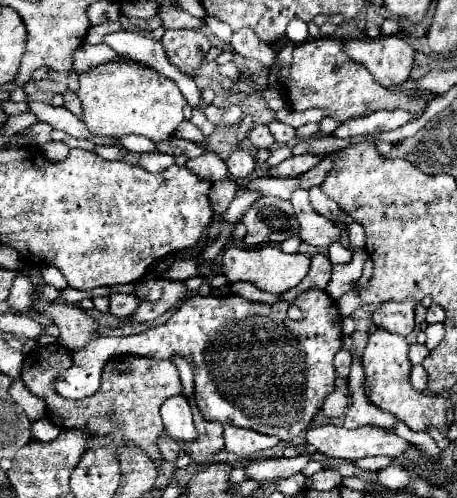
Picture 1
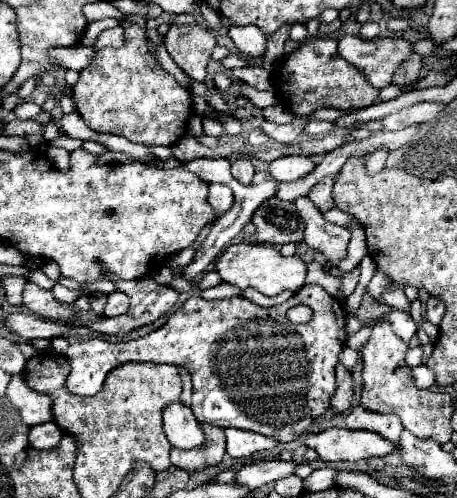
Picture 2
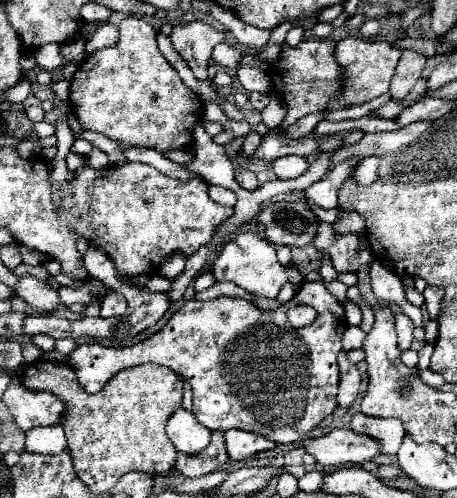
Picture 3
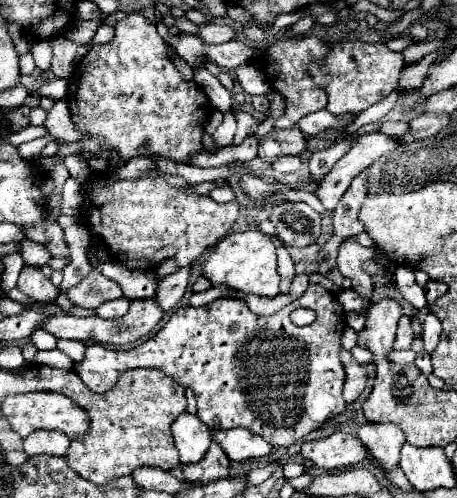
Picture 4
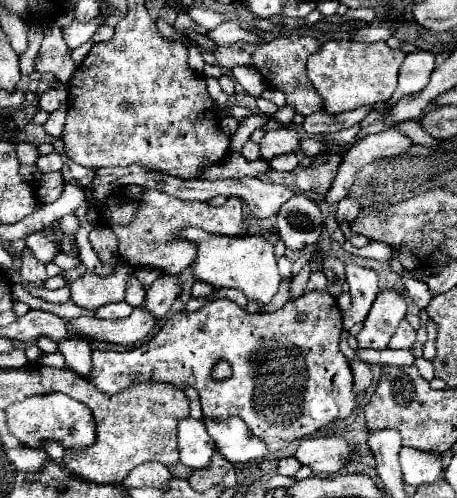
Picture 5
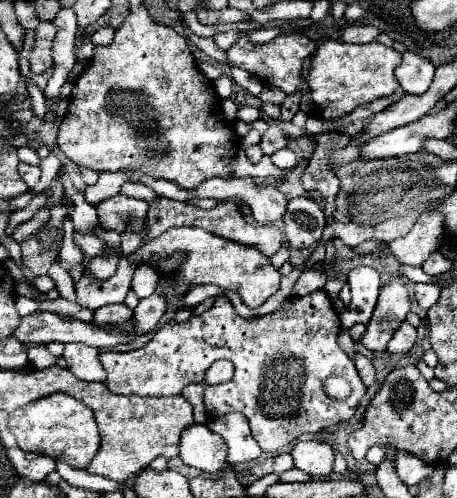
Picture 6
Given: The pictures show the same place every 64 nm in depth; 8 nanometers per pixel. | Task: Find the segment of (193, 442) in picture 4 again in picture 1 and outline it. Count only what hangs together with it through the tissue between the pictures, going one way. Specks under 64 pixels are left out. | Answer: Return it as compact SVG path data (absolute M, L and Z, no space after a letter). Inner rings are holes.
M174 396L168 398L162 404L162 420L164 420L164 428L168 430L168 434L174 440L196 440L196 428L192 424L192 410L188 406L186 396Z

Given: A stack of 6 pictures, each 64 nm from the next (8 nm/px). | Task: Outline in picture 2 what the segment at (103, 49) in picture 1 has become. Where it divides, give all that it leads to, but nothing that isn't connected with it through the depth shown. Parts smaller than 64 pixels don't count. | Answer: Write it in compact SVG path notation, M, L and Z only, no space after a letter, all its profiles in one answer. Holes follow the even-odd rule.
M72 46L72 48L58 48L58 50L50 50L50 56L62 66L62 68L70 68L70 70L84 70L92 58L98 54L96 48L92 46Z

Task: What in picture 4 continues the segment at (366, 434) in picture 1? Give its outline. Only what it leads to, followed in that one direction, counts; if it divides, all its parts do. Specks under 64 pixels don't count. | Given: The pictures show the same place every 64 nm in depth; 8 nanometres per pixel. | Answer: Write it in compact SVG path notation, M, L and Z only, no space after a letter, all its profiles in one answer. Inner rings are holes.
M334 432L320 440L302 442L300 454L322 470L340 470L366 460L368 448L364 448L360 438L348 432Z

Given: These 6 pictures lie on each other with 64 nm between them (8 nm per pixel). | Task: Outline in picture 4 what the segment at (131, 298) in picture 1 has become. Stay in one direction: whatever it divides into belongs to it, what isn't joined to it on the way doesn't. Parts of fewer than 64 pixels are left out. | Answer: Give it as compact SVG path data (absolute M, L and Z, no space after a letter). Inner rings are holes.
M122 296L120 300L108 300L108 304L100 304L100 308L96 308L96 314L100 318L118 318L124 316L128 312L128 300Z

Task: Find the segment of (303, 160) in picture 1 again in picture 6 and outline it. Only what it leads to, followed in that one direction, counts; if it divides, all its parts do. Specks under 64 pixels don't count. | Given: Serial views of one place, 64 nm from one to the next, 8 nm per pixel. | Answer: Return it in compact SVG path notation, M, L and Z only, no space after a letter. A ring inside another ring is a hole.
M284 148L284 150L278 150L276 154L272 154L272 164L282 168L282 170L290 170L298 164L298 160L296 160L296 154L290 148Z

